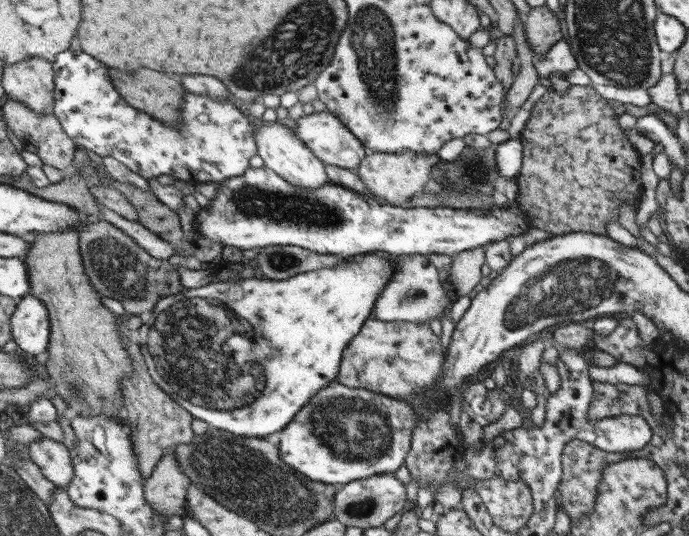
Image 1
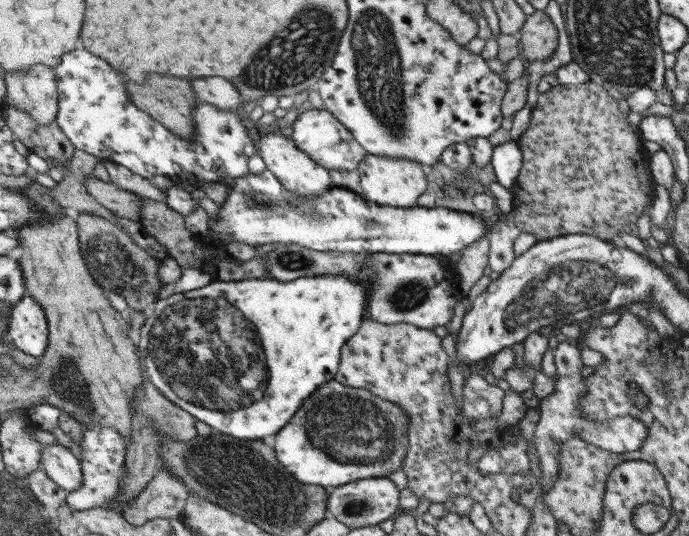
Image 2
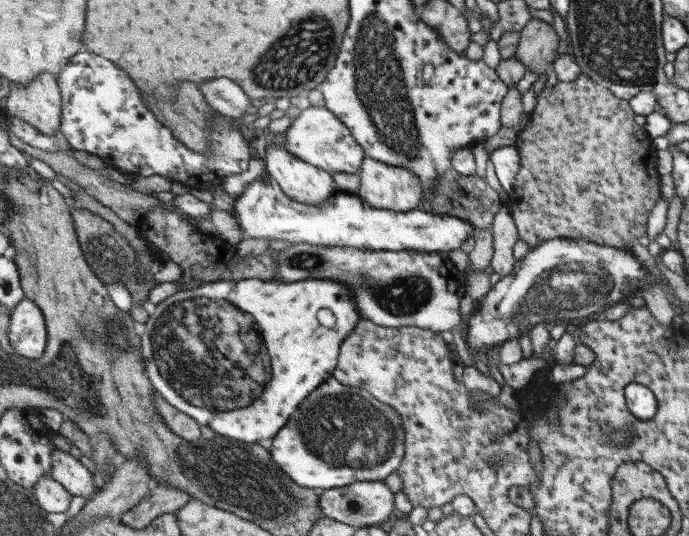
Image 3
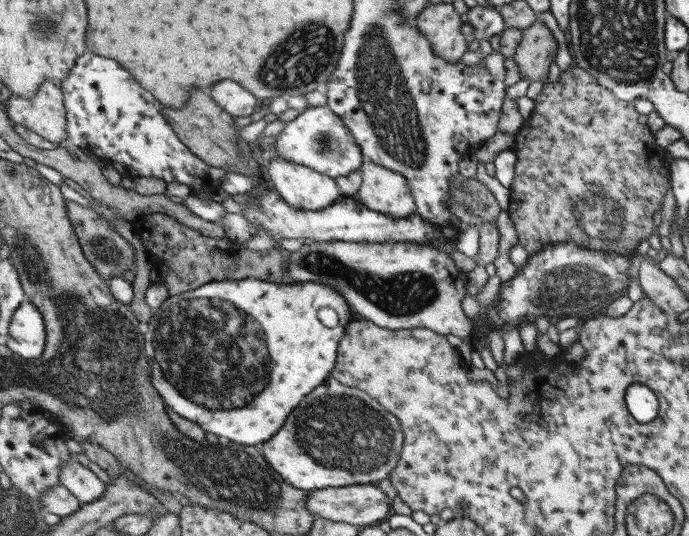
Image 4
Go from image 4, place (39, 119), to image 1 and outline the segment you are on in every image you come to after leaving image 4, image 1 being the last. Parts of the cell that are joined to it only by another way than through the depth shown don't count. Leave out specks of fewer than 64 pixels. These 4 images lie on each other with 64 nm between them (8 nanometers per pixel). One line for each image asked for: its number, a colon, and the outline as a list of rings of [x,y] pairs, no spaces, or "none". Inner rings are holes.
1: [[[31,58],[31,62],[21,62],[17,66],[7,66],[3,84],[7,86],[7,94],[11,100],[27,104],[31,110],[35,110],[39,116],[51,116],[55,114],[55,66],[49,60],[43,58]]]
2: [[[37,66],[29,74],[7,74],[9,96],[5,98],[5,106],[27,112],[39,126],[53,126],[59,120],[61,98],[59,98],[59,76],[51,66]]]
3: [[[43,74],[35,86],[13,86],[7,98],[7,116],[25,120],[47,136],[63,132],[63,90],[59,88],[59,78]]]

